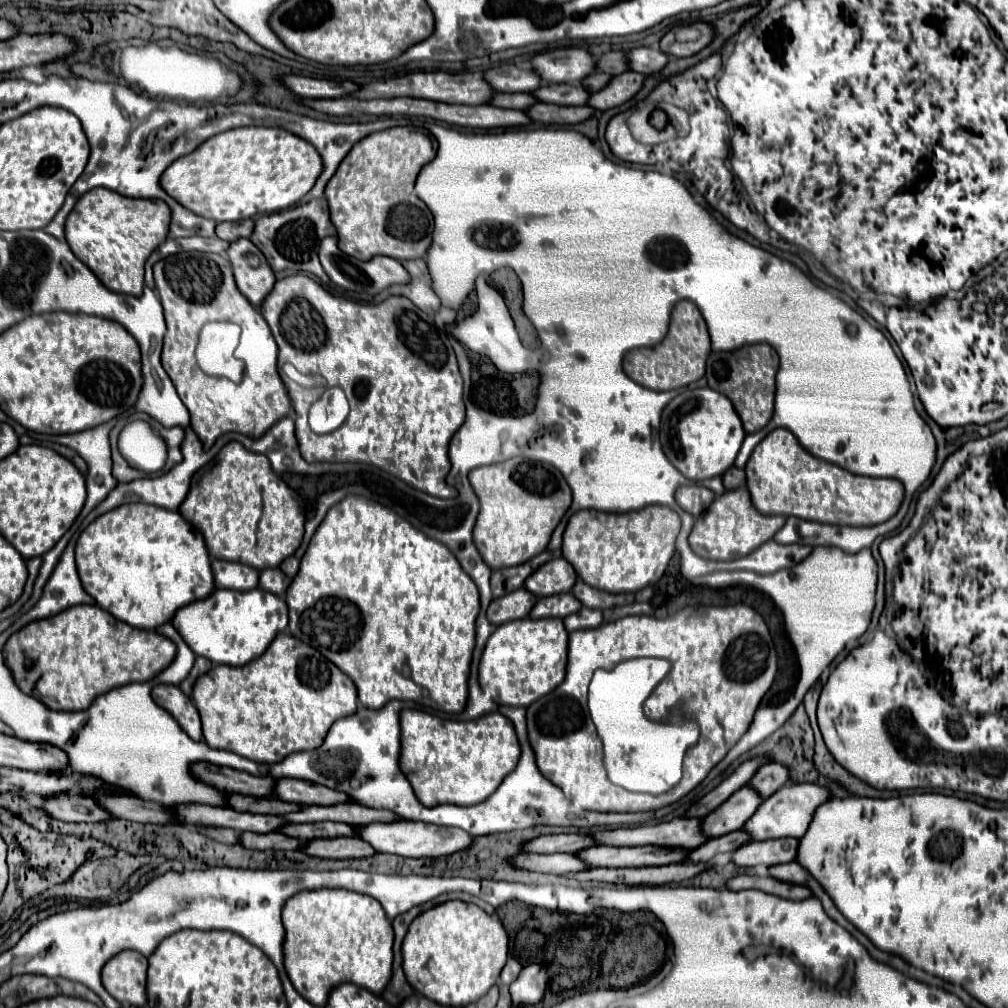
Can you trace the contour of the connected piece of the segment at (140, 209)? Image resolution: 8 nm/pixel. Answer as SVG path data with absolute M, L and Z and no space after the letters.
M92 189L82 195L68 215L66 239L72 253L86 263L114 293L142 295L144 263L168 239L172 211L162 199L134 199L110 189Z

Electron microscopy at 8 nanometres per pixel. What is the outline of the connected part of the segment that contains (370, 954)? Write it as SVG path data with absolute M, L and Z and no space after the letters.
M346 889L302 891L284 905L282 923L286 929L284 965L288 977L312 1005L324 1007L330 991L342 983L354 983L376 995L388 985L394 929L374 897Z

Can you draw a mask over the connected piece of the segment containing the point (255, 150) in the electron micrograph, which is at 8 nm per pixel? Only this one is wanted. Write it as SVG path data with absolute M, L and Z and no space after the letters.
M238 127L204 141L194 153L174 161L160 183L168 195L196 215L222 223L296 205L314 187L322 169L320 153L306 139L282 127Z

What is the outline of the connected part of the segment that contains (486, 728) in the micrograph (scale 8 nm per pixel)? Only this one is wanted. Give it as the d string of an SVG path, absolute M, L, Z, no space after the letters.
M404 709L402 725L402 755L400 767L414 787L422 805L434 807L442 803L476 805L488 799L516 767L520 745L512 721L502 713L486 713L478 721L446 721L420 709Z

